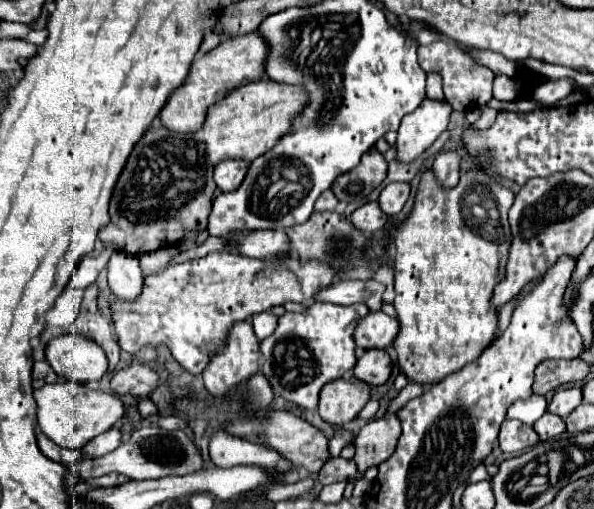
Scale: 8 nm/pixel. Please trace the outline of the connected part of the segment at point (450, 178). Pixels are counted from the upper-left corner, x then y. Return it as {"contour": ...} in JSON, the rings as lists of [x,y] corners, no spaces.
{"contour":[[[439,152],[433,162],[433,170],[437,174],[437,180],[445,188],[453,188],[459,182],[459,174],[461,174],[461,154],[459,152]]]}

